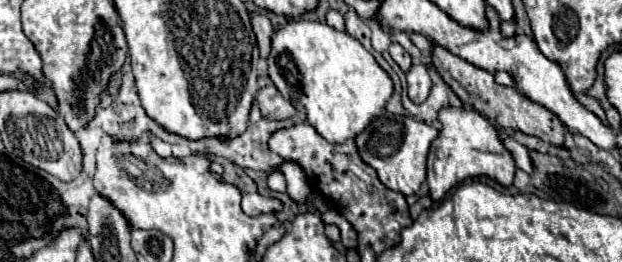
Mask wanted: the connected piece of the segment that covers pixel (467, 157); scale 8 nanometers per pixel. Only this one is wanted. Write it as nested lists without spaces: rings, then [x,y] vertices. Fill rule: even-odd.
[[[446,108],[440,110],[442,130],[434,140],[430,154],[428,154],[428,188],[430,198],[438,202],[450,188],[472,177],[487,177],[498,180],[502,186],[512,186],[514,180],[514,160],[510,152],[502,146],[496,126],[484,118],[482,114],[474,112],[472,108]]]

